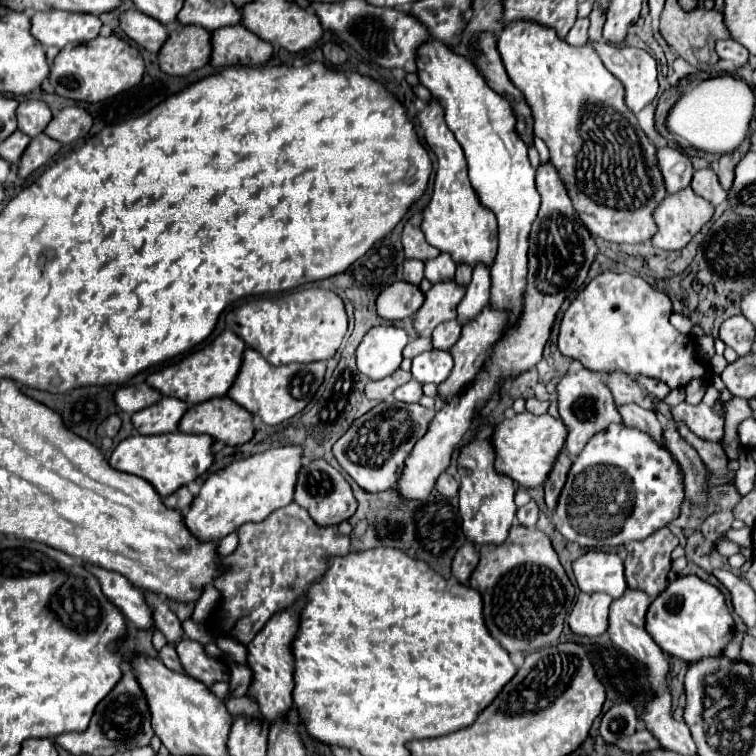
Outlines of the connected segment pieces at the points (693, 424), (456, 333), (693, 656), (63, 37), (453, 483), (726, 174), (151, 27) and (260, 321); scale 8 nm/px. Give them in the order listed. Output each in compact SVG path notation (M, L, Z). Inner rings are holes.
M710 386L702 398L700 404L692 406L688 402L682 402L672 408L672 414L676 422L684 420L688 428L702 440L720 442L724 438L724 418L714 410L712 400L716 400L716 388Z
M450 320L450 322L442 322L436 326L436 330L432 332L432 344L436 350L450 350L458 338L460 338L460 324L458 320Z
M678 576L668 584L668 590L650 604L648 630L666 654L686 662L700 662L724 652L734 632L734 618L716 586L700 580L698 576Z
M36 12L32 18L32 34L42 46L64 48L66 44L84 44L98 36L100 18L94 14L70 12Z
M444 472L438 480L436 480L436 490L442 494L442 496L456 496L458 494L458 480L454 476L450 476L448 472Z
M734 150L730 154L720 156L720 160L718 160L720 162L720 166L718 166L718 178L720 178L720 184L722 184L722 188L726 192L730 190L730 186L734 182L734 168L740 162L740 158L742 158L742 154L738 150Z
M128 10L120 16L120 28L126 32L128 38L132 38L138 46L146 48L148 52L160 52L162 44L168 38L168 26L160 24L158 20L138 12Z
M306 288L298 292L274 294L250 300L226 314L226 326L250 348L258 350L270 364L318 362L328 360L340 348L348 330L344 302L332 290Z

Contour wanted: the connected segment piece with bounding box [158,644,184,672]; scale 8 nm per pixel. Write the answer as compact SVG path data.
M166 644L164 648L160 648L160 650L158 650L158 658L160 658L166 666L170 666L172 670L184 672L182 666L180 666L180 662L178 662L178 656L176 656L176 650L174 650L172 644Z

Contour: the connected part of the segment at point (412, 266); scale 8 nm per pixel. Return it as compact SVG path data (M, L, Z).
M406 260L404 262L404 280L420 284L424 278L424 264L420 260Z

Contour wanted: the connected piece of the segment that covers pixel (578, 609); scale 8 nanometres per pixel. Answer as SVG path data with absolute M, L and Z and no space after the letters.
M580 592L578 600L568 616L572 632L582 636L600 636L608 630L608 608L612 598L608 594Z

